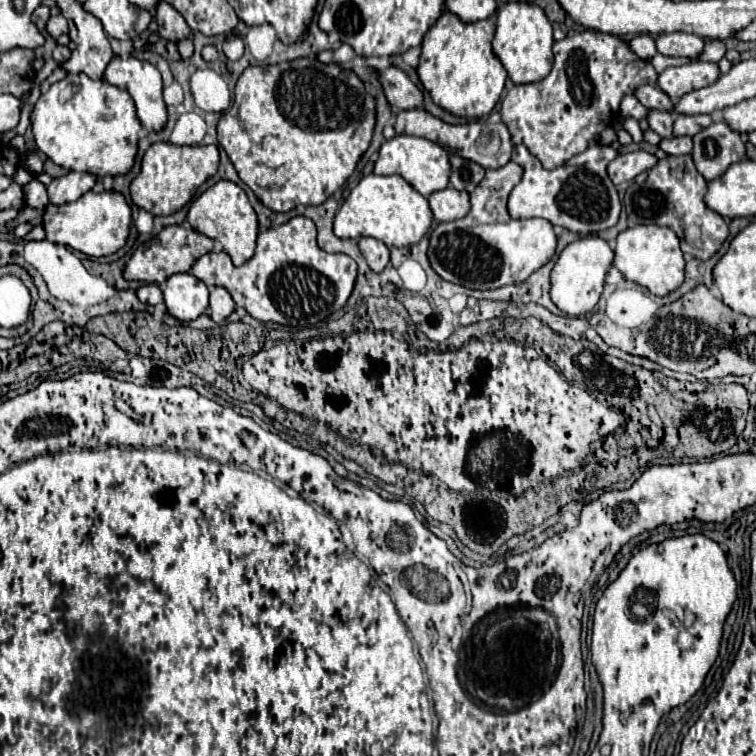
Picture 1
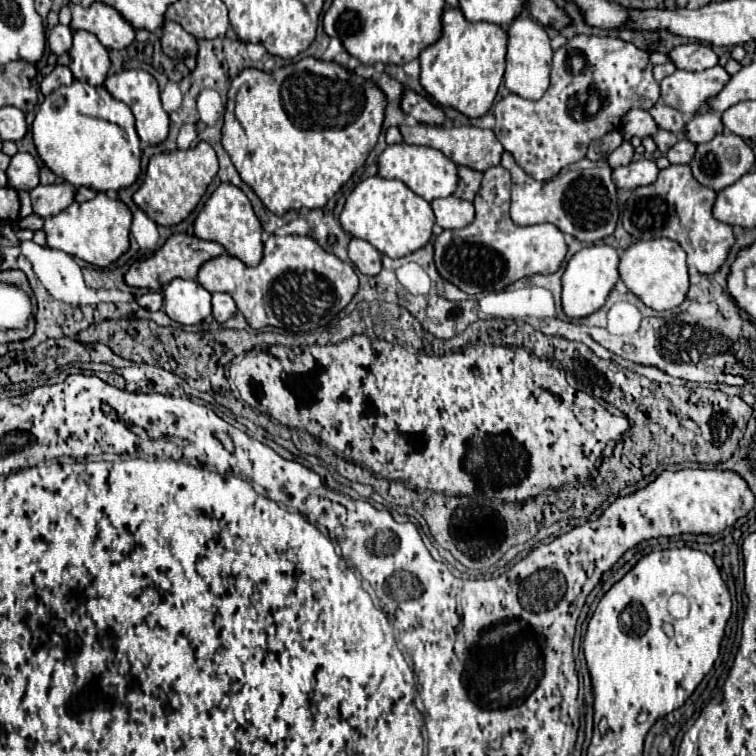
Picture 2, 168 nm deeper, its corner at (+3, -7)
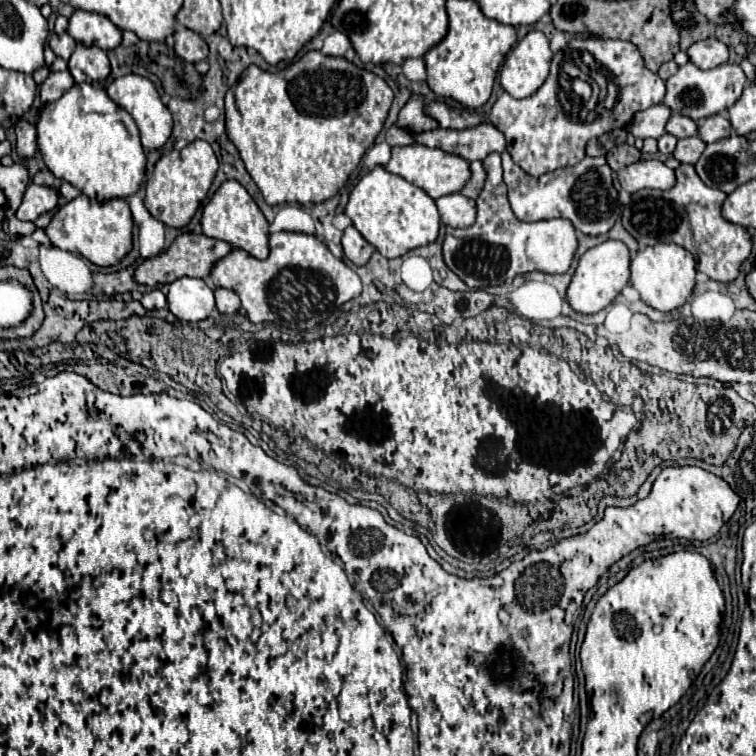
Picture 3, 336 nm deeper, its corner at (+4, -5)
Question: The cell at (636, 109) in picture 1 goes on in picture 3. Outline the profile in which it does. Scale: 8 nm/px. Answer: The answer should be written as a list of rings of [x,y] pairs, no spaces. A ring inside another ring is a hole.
[[[652,105],[650,109],[636,113],[626,129],[628,133],[640,139],[646,139],[646,137],[658,139],[666,133],[666,123],[670,119],[670,113],[672,111],[666,105]]]

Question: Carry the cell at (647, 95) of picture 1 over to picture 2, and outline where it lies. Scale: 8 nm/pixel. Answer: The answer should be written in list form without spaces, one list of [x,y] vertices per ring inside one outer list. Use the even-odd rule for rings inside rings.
[[[657,103],[649,109],[651,117],[655,119],[655,123],[671,133],[675,133],[679,139],[683,137],[683,127],[685,127],[685,119],[679,111],[675,111],[673,107],[669,105],[663,105],[663,103]]]

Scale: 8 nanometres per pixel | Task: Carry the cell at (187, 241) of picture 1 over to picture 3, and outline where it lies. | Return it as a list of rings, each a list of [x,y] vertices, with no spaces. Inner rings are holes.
[[[182,233],[174,239],[174,243],[162,251],[160,255],[156,257],[150,257],[150,259],[144,259],[136,273],[134,273],[134,279],[142,285],[148,285],[148,287],[158,287],[158,285],[166,285],[166,283],[172,283],[180,277],[200,277],[200,279],[206,279],[212,271],[212,267],[222,259],[226,257],[228,253],[232,251],[230,243],[226,241],[220,241],[220,239],[212,239],[212,237],[206,237],[206,235],[196,235],[196,233]]]

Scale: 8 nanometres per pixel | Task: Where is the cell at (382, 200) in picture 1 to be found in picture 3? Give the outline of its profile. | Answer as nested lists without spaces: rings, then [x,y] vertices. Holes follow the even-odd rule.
[[[374,167],[358,181],[358,185],[350,193],[346,215],[352,219],[362,237],[388,259],[402,257],[410,249],[434,243],[440,229],[436,201],[420,187],[388,173],[384,167]]]

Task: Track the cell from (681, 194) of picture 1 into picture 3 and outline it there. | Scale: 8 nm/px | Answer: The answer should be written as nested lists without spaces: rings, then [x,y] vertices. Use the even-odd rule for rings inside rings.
[[[680,165],[676,169],[676,185],[672,189],[642,189],[632,195],[632,203],[622,211],[622,225],[640,245],[676,243],[688,249],[696,255],[698,269],[702,273],[714,281],[730,283],[738,277],[740,265],[752,251],[752,237],[744,227],[722,217],[724,199],[726,193],[708,187],[692,165]]]

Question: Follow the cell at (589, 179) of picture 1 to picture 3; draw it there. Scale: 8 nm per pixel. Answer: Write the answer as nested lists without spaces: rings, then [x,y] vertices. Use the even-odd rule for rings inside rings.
[[[502,153],[502,167],[510,207],[520,221],[540,221],[542,217],[568,217],[578,231],[586,235],[600,235],[608,233],[616,217],[620,215],[618,193],[614,191],[612,169],[606,163],[606,157],[584,157],[578,165],[556,169],[542,177],[532,177],[524,169],[514,165],[508,153]]]

